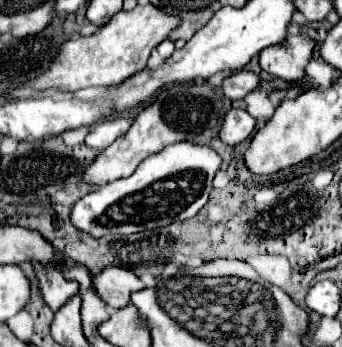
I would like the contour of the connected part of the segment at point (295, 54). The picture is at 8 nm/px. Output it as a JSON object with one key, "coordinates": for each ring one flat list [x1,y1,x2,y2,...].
{"coordinates":[[303,33,291,35,289,39,285,39,285,43,267,47,259,55,259,65,271,75,295,83,305,77,305,67,313,59,313,49,315,41,311,37]]}

